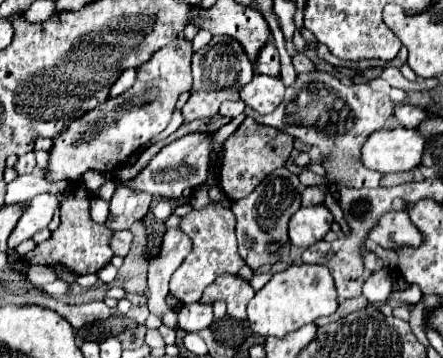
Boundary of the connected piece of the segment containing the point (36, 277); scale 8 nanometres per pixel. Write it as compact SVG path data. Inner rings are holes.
M29 267L27 277L36 286L53 283L57 279L55 270L51 269L51 267Z

